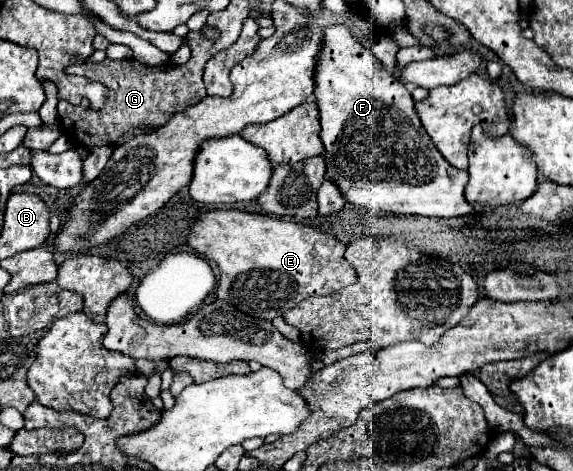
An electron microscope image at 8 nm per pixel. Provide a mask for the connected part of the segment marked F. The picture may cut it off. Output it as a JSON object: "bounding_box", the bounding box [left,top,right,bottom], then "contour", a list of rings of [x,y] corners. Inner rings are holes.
{"bounding_box":[314,26,486,218],"contour":[[[346,26],[326,28],[324,50],[314,78],[328,178],[338,184],[348,202],[378,213],[436,218],[486,210],[464,198],[468,172],[454,168],[438,152],[414,110],[414,100],[406,86],[384,70],[376,56],[356,42]]]}

